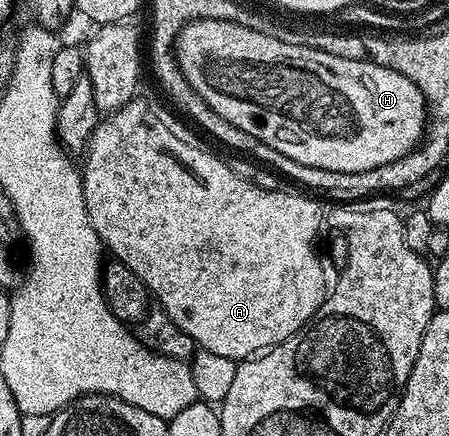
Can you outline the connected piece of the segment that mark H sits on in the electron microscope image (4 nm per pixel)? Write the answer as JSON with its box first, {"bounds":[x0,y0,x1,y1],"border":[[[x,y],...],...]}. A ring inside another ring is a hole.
{"bounds":[175,18,425,172],"border":[[[214,18],[188,22],[176,36],[175,53],[187,84],[227,124],[235,124],[239,132],[255,136],[255,140],[304,166],[332,172],[367,172],[407,156],[425,135],[423,92],[407,76],[365,58],[331,56],[331,52],[291,44],[273,32],[255,32],[255,28]]]}

